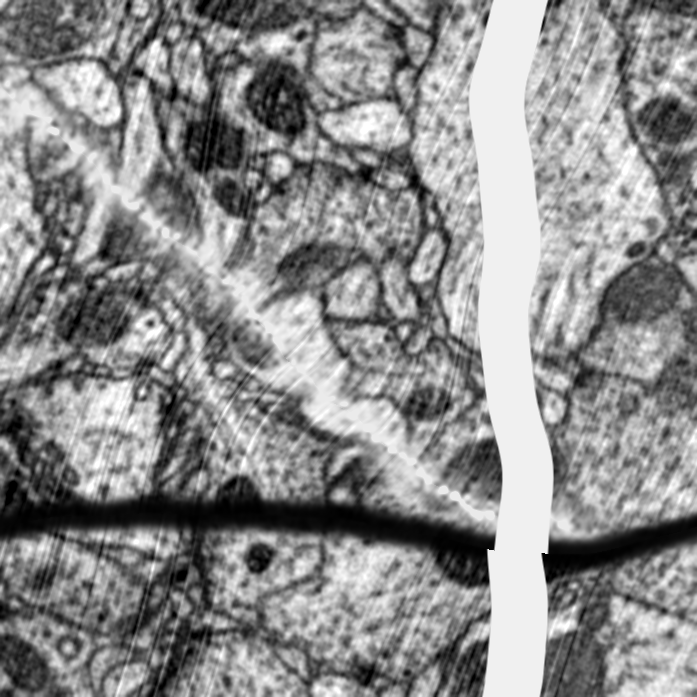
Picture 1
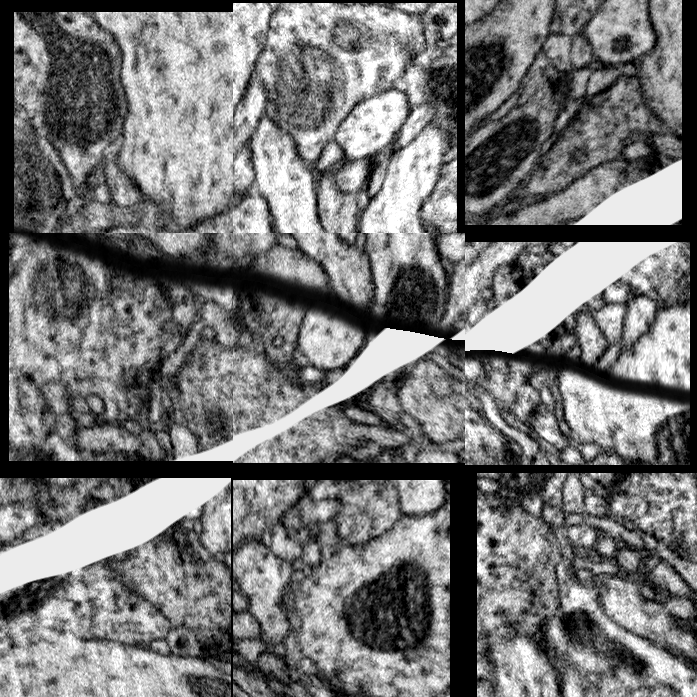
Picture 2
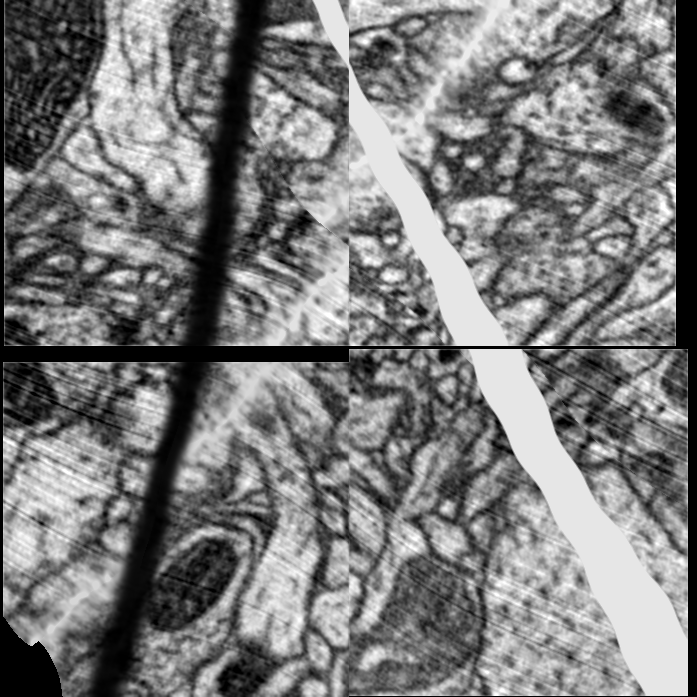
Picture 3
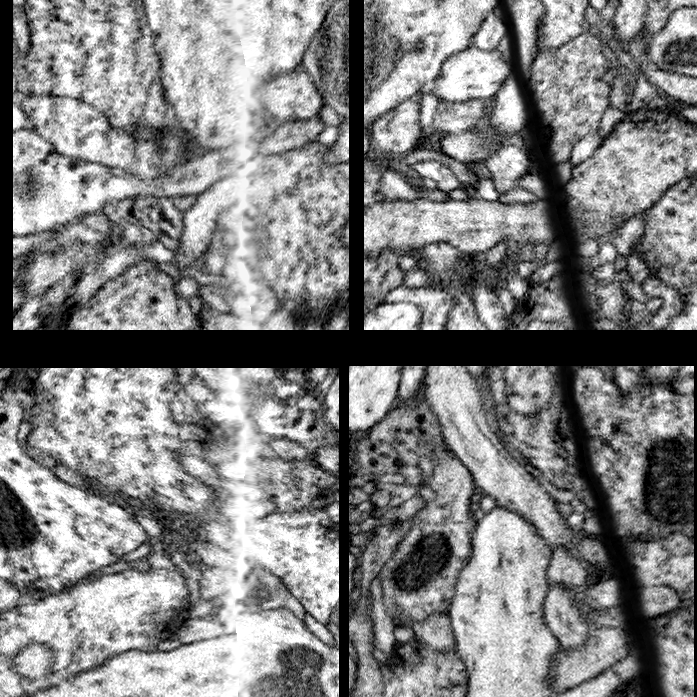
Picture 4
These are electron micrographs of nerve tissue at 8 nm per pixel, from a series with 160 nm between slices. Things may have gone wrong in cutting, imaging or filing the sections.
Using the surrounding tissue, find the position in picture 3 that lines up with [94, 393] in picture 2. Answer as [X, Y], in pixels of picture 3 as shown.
[551, 147]

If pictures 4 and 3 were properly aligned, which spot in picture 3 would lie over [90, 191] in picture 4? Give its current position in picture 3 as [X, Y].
[654, 386]

